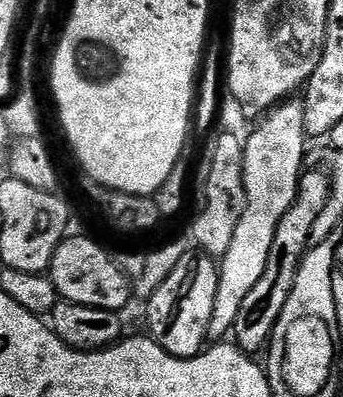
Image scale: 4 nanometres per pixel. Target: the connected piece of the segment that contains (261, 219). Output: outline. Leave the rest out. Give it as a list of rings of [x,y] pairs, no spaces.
[[[283,100],[274,107],[273,110],[267,110],[265,114],[261,115],[257,119],[258,127],[251,132],[250,135],[245,135],[244,145],[242,148],[242,179],[244,180],[244,192],[246,193],[246,207],[244,208],[244,216],[240,216],[240,224],[236,224],[236,232],[232,232],[232,244],[228,244],[228,252],[221,255],[220,265],[218,266],[218,287],[216,288],[216,308],[212,308],[212,324],[210,325],[210,338],[214,340],[222,340],[227,337],[233,331],[234,325],[236,324],[236,316],[240,316],[240,307],[244,304],[244,299],[248,296],[248,292],[252,292],[252,288],[256,288],[256,283],[260,281],[260,276],[264,276],[264,264],[268,264],[268,252],[272,252],[272,239],[276,237],[276,228],[280,224],[280,220],[284,220],[284,212],[288,212],[288,208],[292,208],[292,204],[296,200],[298,195],[298,180],[302,177],[304,173],[304,165],[302,166],[302,161],[306,158],[306,142],[308,143],[308,135],[306,132],[306,125],[304,124],[304,108],[302,107],[302,102],[298,100]]]

